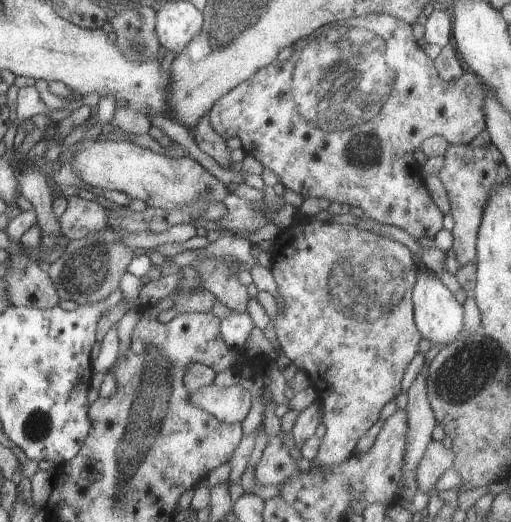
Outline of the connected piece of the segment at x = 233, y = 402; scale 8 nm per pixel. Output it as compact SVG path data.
M211 384L208 387L200 387L194 393L189 392L187 395L188 404L199 407L202 411L228 424L241 425L249 415L251 401L253 400L250 391L240 384L228 388Z

